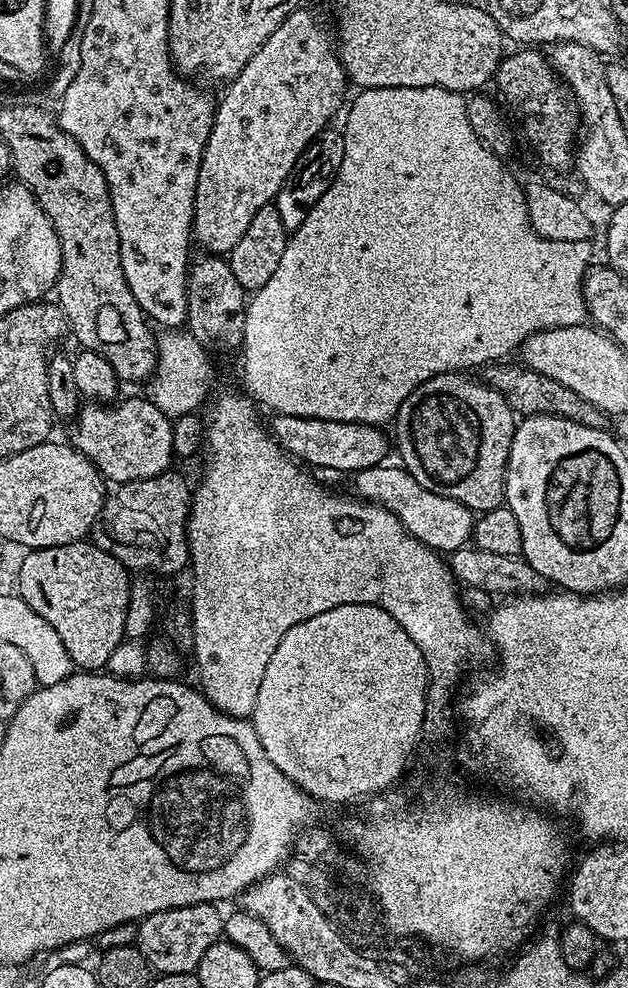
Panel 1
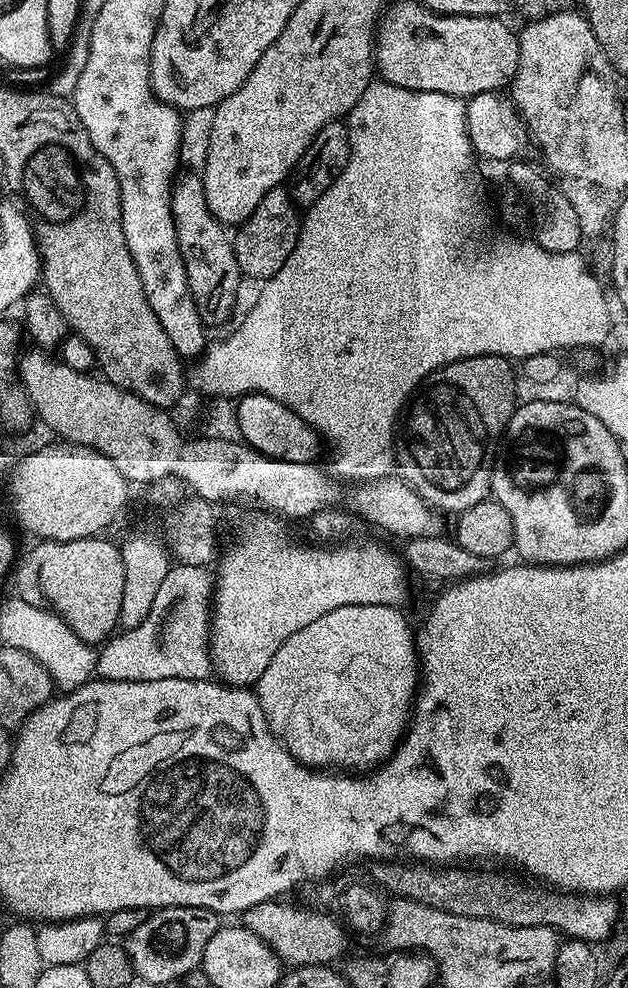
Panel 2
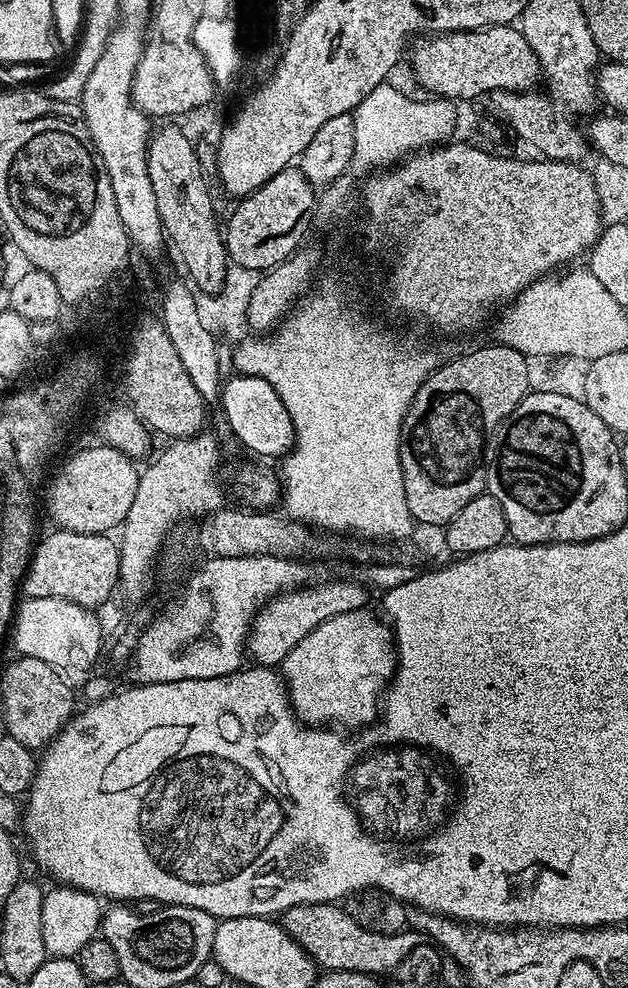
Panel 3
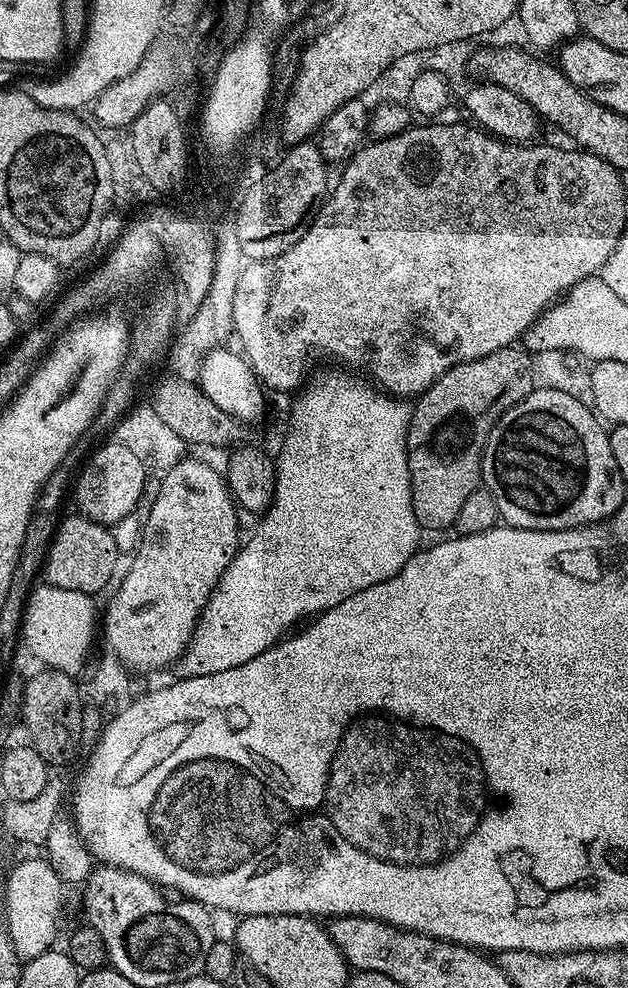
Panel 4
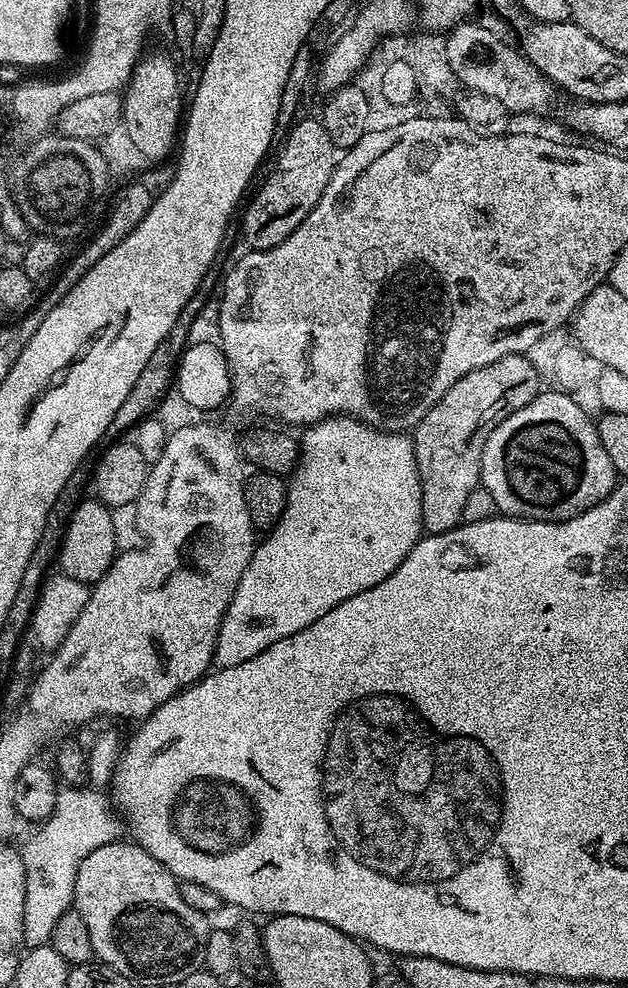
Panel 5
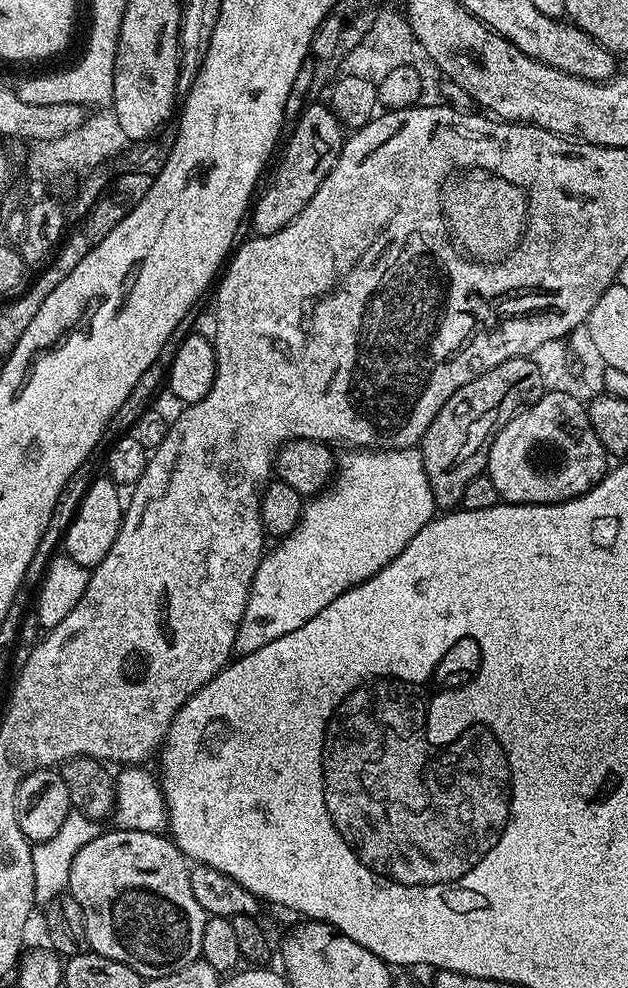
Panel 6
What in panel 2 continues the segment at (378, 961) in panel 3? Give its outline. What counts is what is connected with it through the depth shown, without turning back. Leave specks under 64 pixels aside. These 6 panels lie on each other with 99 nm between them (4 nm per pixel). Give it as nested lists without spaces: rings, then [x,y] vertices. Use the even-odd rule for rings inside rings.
[[[279,899],[275,900],[267,900],[266,902],[262,902],[258,906],[250,906],[245,912],[242,914],[242,924],[243,927],[249,928],[254,934],[258,934],[258,938],[262,938],[262,942],[266,942],[270,947],[276,951],[277,956],[280,957],[281,961],[285,965],[288,966],[299,966],[301,964],[331,964],[335,965],[337,963],[336,959],[339,958],[340,955],[343,954],[344,951],[348,948],[348,940],[344,937],[344,932],[346,933],[346,928],[343,923],[335,915],[329,914],[327,916],[324,912],[319,912],[316,908],[299,908],[296,904],[284,904],[288,902],[281,902]]]

